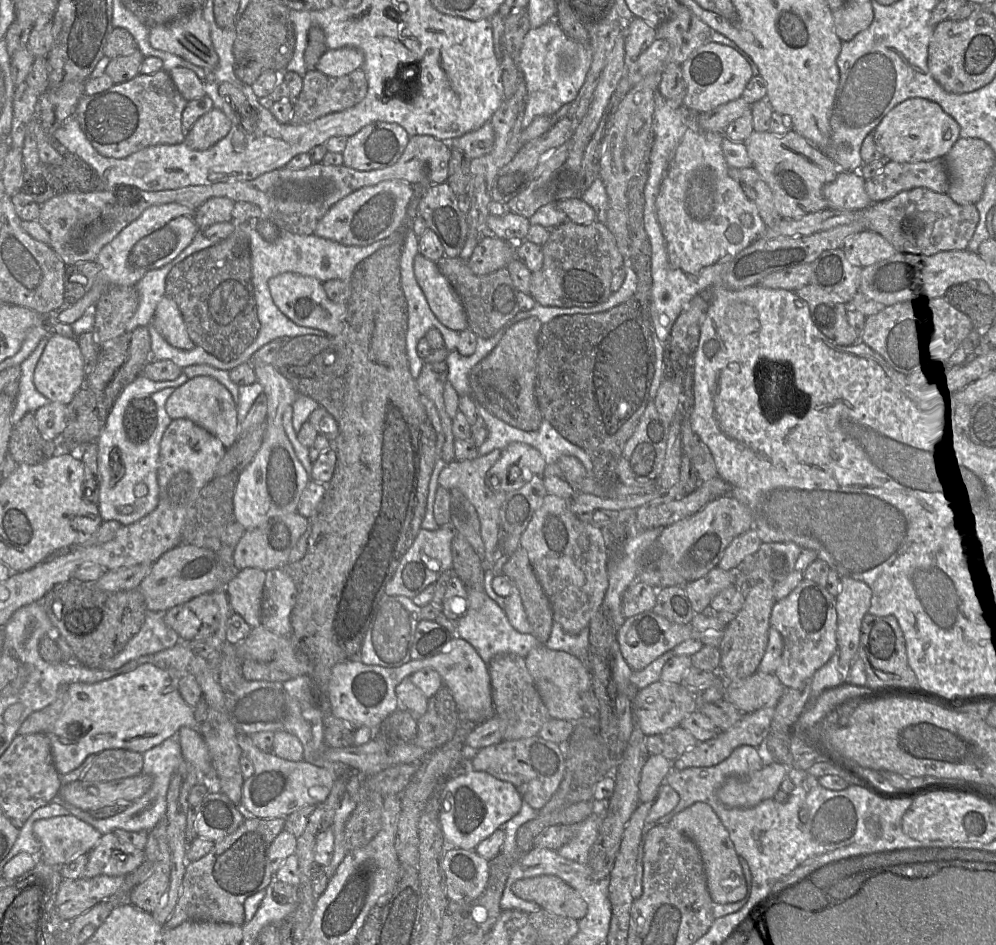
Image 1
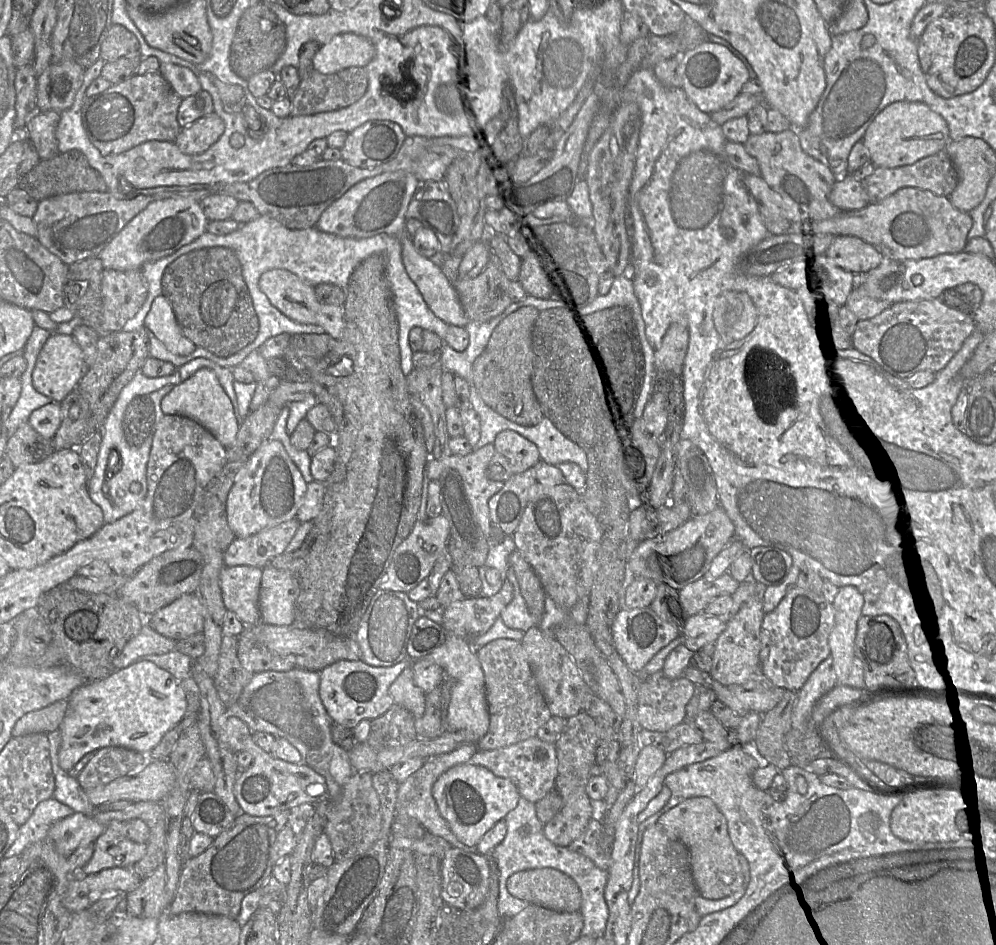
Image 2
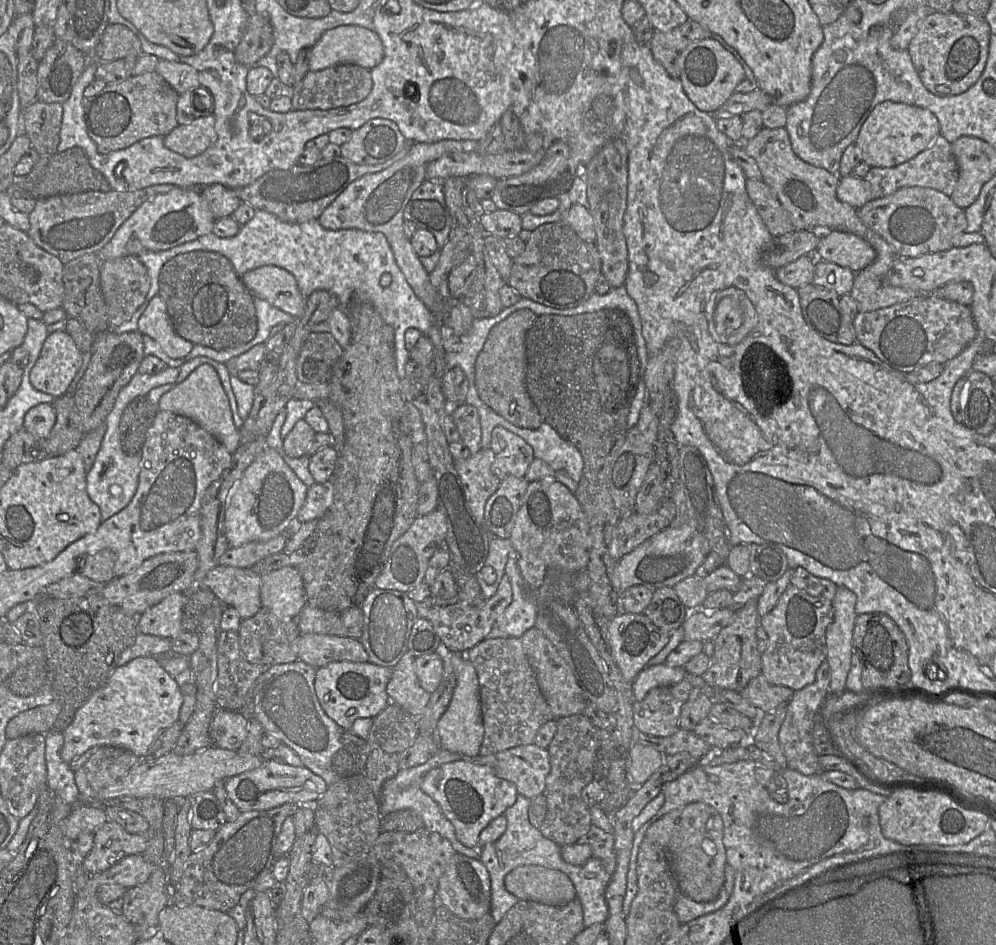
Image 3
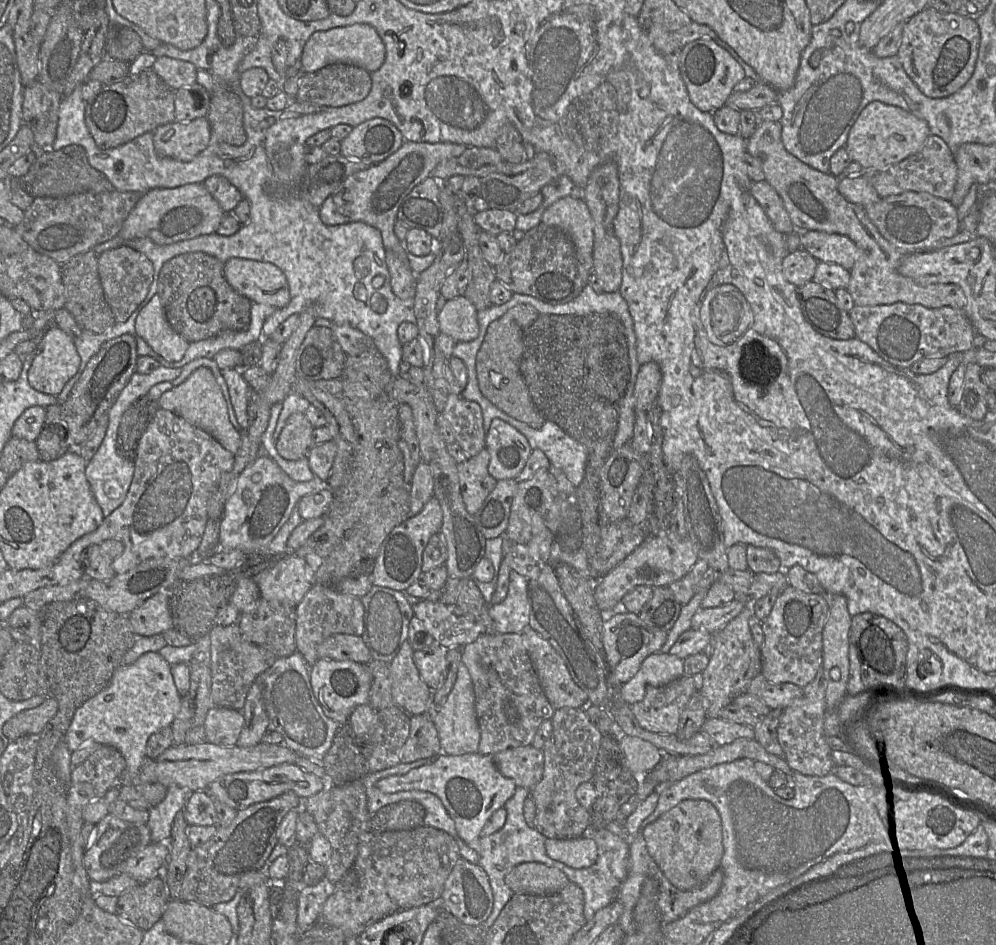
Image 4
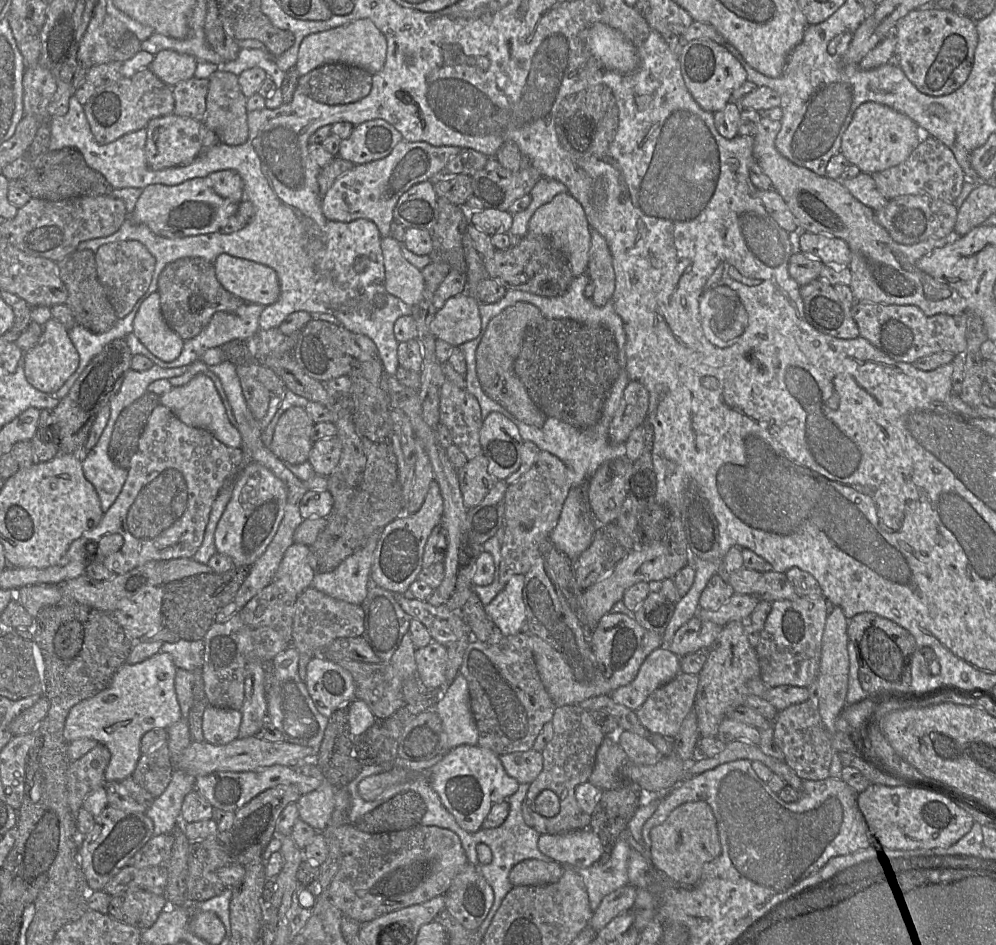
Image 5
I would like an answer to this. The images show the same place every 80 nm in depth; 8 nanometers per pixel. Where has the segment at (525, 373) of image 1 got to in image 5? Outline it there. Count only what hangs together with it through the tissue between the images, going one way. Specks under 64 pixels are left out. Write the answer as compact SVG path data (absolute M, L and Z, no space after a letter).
M516 302L493 317L476 350L476 372L485 394L523 423L541 428L548 418L533 402L514 370L523 338L531 326L543 319L540 310L528 302Z

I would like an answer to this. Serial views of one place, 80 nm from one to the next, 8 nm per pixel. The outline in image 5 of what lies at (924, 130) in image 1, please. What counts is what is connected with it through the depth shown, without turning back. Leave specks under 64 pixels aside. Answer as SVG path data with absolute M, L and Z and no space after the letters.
M865 102L855 110L842 136L840 153L862 172L873 174L905 161L919 145L923 135L920 127L908 116L876 102Z

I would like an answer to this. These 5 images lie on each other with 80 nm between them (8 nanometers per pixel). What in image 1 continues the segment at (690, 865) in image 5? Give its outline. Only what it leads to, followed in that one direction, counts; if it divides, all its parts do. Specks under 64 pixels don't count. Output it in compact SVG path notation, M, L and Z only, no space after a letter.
M695 802L669 821L670 825L689 837L698 847L704 865L707 888L714 903L727 904L747 899L749 887L728 830L705 802Z

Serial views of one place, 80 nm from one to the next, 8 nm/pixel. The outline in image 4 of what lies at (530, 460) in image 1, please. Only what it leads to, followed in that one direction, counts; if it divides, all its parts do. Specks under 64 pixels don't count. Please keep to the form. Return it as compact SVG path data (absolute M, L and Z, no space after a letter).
M496 418L485 434L485 448L489 452L489 474L496 480L515 479L524 468L532 451L527 439L513 426Z

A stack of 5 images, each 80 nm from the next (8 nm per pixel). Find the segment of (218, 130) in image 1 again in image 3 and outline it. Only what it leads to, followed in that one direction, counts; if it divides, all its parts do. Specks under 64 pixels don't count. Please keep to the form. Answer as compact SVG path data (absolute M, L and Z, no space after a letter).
M213 114L178 125L163 137L166 148L186 158L200 155L217 140Z

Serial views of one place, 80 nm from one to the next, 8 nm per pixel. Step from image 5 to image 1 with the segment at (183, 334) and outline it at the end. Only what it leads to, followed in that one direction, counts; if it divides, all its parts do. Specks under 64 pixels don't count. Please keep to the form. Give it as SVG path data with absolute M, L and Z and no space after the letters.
M254 221L236 222L230 236L191 254L166 277L165 296L179 307L190 339L223 362L237 359L253 344L260 330L252 282L250 233L253 228Z

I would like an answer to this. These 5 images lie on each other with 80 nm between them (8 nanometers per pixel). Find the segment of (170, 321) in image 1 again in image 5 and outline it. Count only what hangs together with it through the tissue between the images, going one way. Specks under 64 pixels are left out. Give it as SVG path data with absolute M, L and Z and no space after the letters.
M158 292L141 304L133 320L132 333L154 356L165 362L174 361L182 352L184 340L166 323Z

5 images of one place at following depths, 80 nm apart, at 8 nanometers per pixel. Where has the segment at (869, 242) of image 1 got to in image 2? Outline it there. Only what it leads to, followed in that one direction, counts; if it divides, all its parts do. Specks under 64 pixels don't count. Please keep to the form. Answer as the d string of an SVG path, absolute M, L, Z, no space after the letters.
M854 235L834 236L829 254L838 264L855 274L865 274L885 259L874 245Z

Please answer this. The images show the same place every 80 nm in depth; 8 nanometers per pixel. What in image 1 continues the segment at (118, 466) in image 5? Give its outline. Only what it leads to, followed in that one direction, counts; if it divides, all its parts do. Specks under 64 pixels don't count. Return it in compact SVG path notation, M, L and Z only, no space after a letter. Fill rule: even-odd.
M143 374L137 375L117 396L106 424L98 436L97 463L101 476L98 507L104 521L115 520L123 525L129 525L141 520L151 513L158 504L159 485L157 471L159 466L160 441L156 406L150 395L165 388L177 388L187 382L188 377L182 374L175 380L153 381ZM117 451L122 462L112 471L111 454ZM138 483L148 487L147 495L136 497L134 489Z

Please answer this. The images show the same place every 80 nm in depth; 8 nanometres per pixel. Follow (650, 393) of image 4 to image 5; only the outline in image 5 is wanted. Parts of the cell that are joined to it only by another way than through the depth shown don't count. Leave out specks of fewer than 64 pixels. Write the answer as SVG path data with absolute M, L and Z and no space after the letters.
M636 380L630 381L609 424L609 442L613 445L625 443L632 430L646 422L648 407L647 389Z

